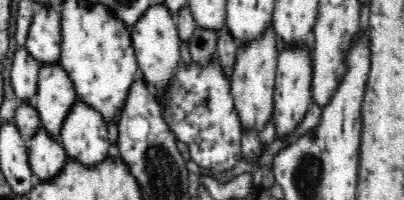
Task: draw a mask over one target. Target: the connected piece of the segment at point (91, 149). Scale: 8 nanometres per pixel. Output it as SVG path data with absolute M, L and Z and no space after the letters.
M76 96L60 129L61 146L68 159L87 167L105 161L109 151L109 133L101 112Z

